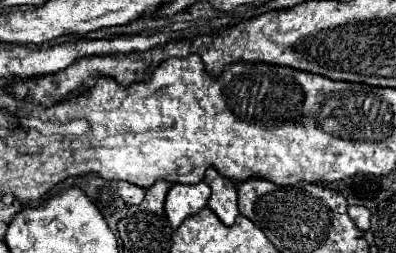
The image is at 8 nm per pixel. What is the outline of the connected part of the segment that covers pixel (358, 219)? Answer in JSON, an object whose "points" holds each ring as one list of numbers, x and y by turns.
{"points":[[349,206,349,216,351,216,351,220,357,224,357,228,361,232,365,232,369,228,371,212,365,206]]}

